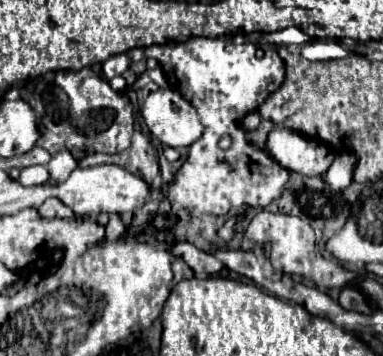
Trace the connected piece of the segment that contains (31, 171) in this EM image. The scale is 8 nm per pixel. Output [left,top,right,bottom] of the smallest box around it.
[20,166,50,186]

